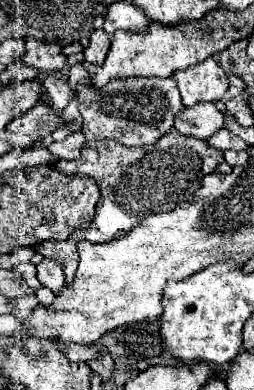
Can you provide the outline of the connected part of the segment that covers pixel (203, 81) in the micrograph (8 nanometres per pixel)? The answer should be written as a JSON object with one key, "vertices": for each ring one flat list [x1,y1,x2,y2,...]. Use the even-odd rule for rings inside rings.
{"vertices":[[206,59,184,71,176,71,174,79,178,81,182,103,188,107,198,101,218,101,228,91,228,77,214,59]]}

